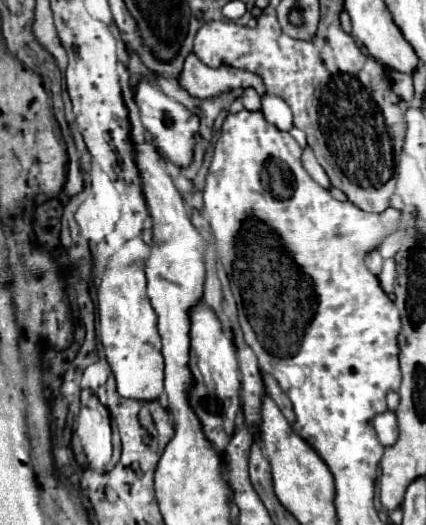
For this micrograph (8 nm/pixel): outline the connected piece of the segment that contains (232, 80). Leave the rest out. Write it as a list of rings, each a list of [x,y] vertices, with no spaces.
[[[188,54],[184,60],[184,68],[178,76],[178,84],[198,100],[212,100],[236,88],[254,88],[260,96],[264,96],[264,84],[260,76],[240,70],[228,64],[220,68],[210,68],[196,58],[196,54]]]

